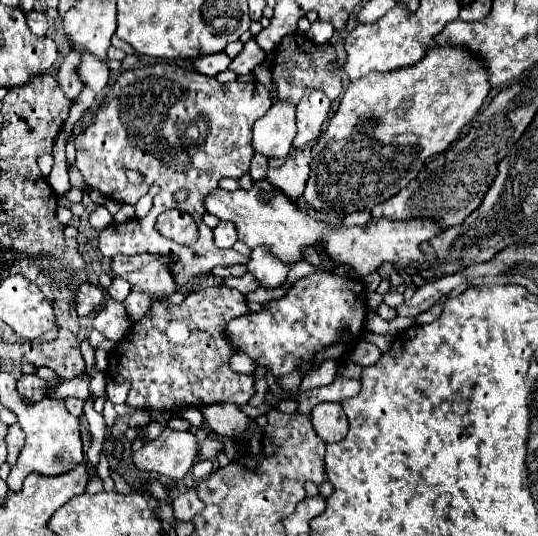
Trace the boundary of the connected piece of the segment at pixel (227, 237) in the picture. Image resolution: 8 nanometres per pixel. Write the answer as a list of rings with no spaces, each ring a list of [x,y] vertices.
[[[219,222],[219,226],[213,228],[213,234],[217,248],[231,248],[237,242],[237,232],[231,222]]]

